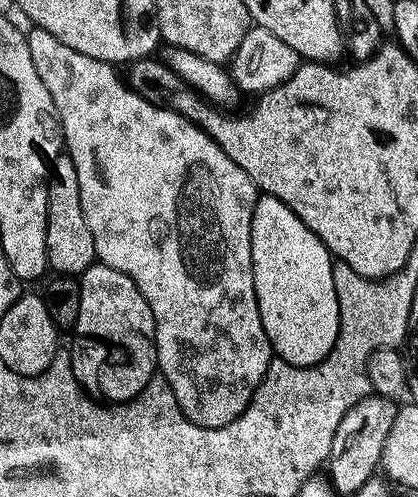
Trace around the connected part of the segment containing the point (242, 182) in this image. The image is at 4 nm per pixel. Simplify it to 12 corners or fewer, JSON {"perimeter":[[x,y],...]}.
{"perimeter":[[31,30],[101,266],[196,425],[272,361],[258,187],[112,63]]}

